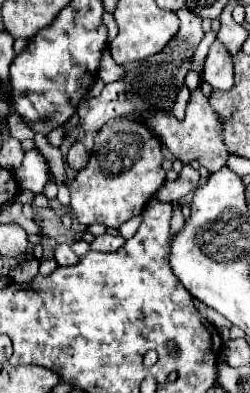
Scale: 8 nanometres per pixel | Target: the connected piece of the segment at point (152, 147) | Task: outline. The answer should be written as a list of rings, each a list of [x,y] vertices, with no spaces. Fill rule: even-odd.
[[[118,119],[104,125],[104,129],[100,129],[94,137],[88,167],[82,169],[70,183],[70,207],[76,221],[86,227],[100,223],[116,229],[124,221],[136,217],[146,201],[154,197],[166,181],[160,149],[162,145],[158,137],[136,119]]]

